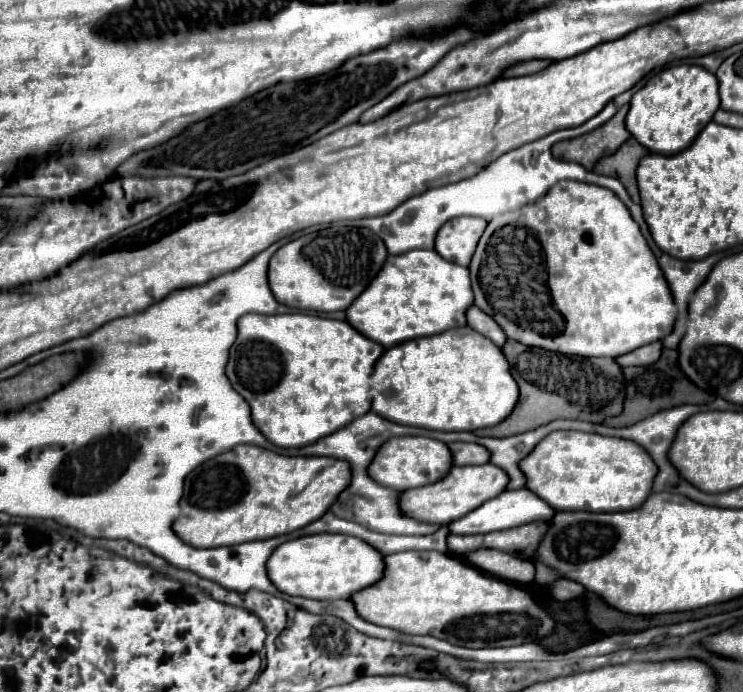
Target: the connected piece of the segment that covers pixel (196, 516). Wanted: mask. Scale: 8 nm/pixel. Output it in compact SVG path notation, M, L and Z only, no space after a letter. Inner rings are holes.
M240 444L196 466L184 480L180 514L172 530L194 548L234 546L288 534L314 522L348 484L348 462L326 456L284 456Z

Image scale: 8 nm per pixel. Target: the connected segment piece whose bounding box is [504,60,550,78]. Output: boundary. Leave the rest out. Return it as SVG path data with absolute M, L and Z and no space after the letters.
M532 60L532 62L522 62L522 64L516 64L516 66L512 66L510 70L506 70L504 78L510 78L510 76L526 76L526 74L534 74L534 72L544 70L548 64L550 64L550 60Z

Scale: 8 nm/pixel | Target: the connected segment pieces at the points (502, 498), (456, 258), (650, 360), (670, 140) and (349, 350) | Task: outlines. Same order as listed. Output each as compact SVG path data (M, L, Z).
M528 488L504 490L496 498L484 502L476 510L472 510L472 514L466 514L464 518L458 518L458 520L450 522L448 530L452 534L488 534L488 532L502 530L502 526L522 526L524 522L534 522L534 518L544 518L548 522L552 518L552 514L554 514L554 508L550 508L544 500L540 500Z
M460 216L448 220L436 234L436 252L454 264L468 266L476 250L476 242L484 232L484 226L486 220L474 216Z
M652 342L652 344L640 346L640 348L636 348L628 354L618 356L616 362L620 366L648 366L648 364L654 364L660 358L660 352L662 352L660 342Z
M670 66L654 74L630 100L626 116L628 132L650 152L676 154L690 146L700 130L712 122L720 106L718 82L712 72L702 66Z
M244 314L238 320L238 338L230 348L230 358L226 364L226 376L232 384L232 388L250 404L252 410L252 422L254 426L274 444L280 448L300 448L300 446L308 446L332 432L336 432L338 428L346 426L348 422L352 422L354 418L358 418L360 414L366 414L370 410L370 402L374 400L376 390L372 390L370 386L370 374L372 368L376 364L376 360L382 356L384 346L380 346L378 342L372 342L368 338L364 338L360 332L356 332L346 320L330 320L330 318L320 318L320 316L312 316L312 314L276 314L276 316L264 316L264 314Z

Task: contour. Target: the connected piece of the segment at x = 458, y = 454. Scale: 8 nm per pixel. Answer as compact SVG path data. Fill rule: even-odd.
M452 442L448 444L452 452L452 464L456 466L468 466L468 464L486 464L490 454L480 444L468 444L468 442Z

